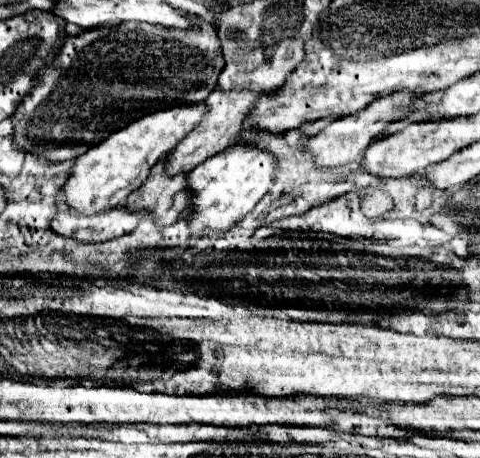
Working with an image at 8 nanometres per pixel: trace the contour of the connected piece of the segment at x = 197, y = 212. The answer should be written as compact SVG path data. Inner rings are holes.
M236 143L194 167L188 173L188 189L194 191L194 221L190 225L190 231L194 235L200 235L204 227L222 231L240 221L276 183L276 165L278 159L274 153L260 149L252 143Z

